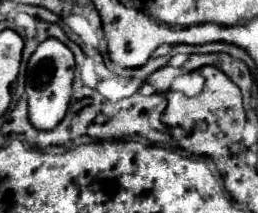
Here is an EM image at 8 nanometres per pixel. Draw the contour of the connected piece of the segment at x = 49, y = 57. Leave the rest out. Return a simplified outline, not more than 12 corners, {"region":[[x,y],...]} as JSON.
{"region":[[40,43],[26,73],[28,117],[50,131],[68,109],[72,51]]}

